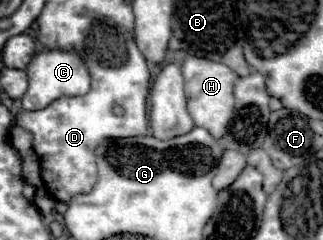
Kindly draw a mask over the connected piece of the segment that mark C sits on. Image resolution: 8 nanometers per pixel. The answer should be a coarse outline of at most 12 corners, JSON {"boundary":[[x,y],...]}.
{"boundary":[[44,49],[28,69],[26,111],[84,95],[90,73],[76,51]]}

